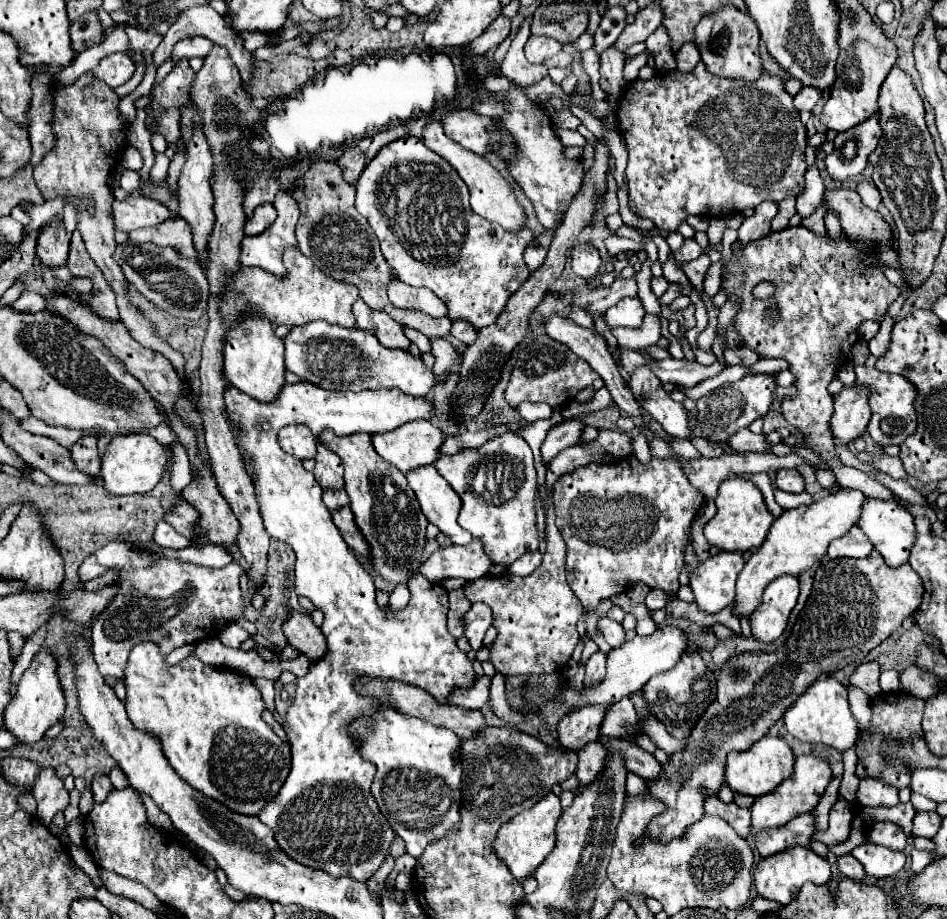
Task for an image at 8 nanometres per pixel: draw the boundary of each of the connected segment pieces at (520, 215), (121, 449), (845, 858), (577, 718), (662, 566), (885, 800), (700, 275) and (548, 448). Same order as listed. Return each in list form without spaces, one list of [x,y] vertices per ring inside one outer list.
[[[431,122],[425,126],[423,130],[423,140],[425,140],[425,146],[433,152],[437,152],[439,156],[443,156],[455,170],[457,174],[463,178],[463,182],[467,184],[469,188],[469,194],[471,194],[471,208],[473,212],[477,212],[479,216],[483,216],[485,220],[491,220],[491,222],[499,222],[507,232],[511,234],[517,234],[521,232],[523,228],[527,228],[527,214],[525,214],[525,208],[517,202],[515,198],[515,192],[509,184],[509,180],[505,180],[499,170],[495,166],[491,166],[483,156],[477,156],[465,148],[461,148],[457,142],[449,140],[443,132],[443,126],[441,122]]]
[[[137,434],[137,436],[117,436],[117,440],[111,440],[107,446],[105,456],[101,458],[101,472],[105,490],[111,494],[127,496],[127,494],[147,494],[157,486],[157,482],[163,478],[165,468],[171,464],[171,448],[157,442],[149,434]]]
[[[843,854],[837,858],[837,866],[843,878],[851,878],[851,880],[863,880],[865,878],[865,870],[861,866],[859,860],[855,860],[851,854]]]
[[[591,706],[581,708],[577,712],[569,712],[557,724],[557,742],[563,750],[577,752],[589,740],[599,738],[599,724],[603,720],[607,706]]]
[[[631,454],[613,466],[589,464],[561,476],[553,486],[553,500],[557,528],[567,544],[567,582],[585,610],[595,610],[601,600],[623,592],[635,582],[665,590],[667,594],[677,594],[677,576],[689,542],[687,530],[705,498],[689,484],[675,460],[651,458],[651,462],[643,466]]]
[[[861,780],[859,790],[855,792],[853,804],[859,806],[895,806],[899,802],[897,790],[881,784],[881,780]]]
[[[701,254],[695,262],[689,262],[689,264],[683,264],[681,270],[685,272],[685,276],[691,280],[691,284],[697,288],[697,292],[701,294],[703,292],[703,280],[705,280],[705,272],[709,268],[711,260],[707,254]]]
[[[565,420],[561,424],[557,424],[555,428],[549,430],[543,446],[541,446],[541,458],[543,458],[543,464],[551,464],[551,460],[565,448],[569,446],[575,446],[579,442],[579,436],[581,436],[581,428],[583,424],[577,422],[577,420]]]

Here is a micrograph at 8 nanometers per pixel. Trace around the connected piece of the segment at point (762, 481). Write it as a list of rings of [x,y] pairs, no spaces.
[[[767,473],[740,474],[740,476],[744,479],[751,480],[757,486],[764,497],[767,509],[774,518],[782,514],[783,509],[775,501],[771,480]]]

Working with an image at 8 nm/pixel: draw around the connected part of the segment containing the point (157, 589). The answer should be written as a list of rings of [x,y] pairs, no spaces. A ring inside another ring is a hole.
[[[113,540],[105,544],[103,548],[99,548],[93,556],[89,556],[81,564],[79,576],[83,582],[87,582],[91,578],[103,576],[109,570],[117,570],[117,578],[115,578],[117,594],[107,604],[107,608],[95,618],[91,626],[91,648],[93,648],[93,658],[97,662],[101,676],[113,676],[117,680],[123,680],[127,658],[135,644],[153,642],[159,646],[159,652],[169,654],[183,644],[217,636],[221,628],[225,628],[237,616],[243,614],[243,596],[239,590],[239,578],[245,568],[239,562],[231,562],[225,568],[207,568],[207,566],[199,566],[191,562],[181,562],[175,558],[165,558],[155,552],[145,552],[143,548],[137,548],[131,542]]]

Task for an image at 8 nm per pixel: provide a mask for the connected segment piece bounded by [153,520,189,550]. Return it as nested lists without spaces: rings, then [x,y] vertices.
[[[159,522],[155,526],[155,534],[153,534],[153,542],[163,546],[163,548],[173,548],[173,550],[181,550],[189,546],[189,540],[185,536],[179,536],[167,522]]]

